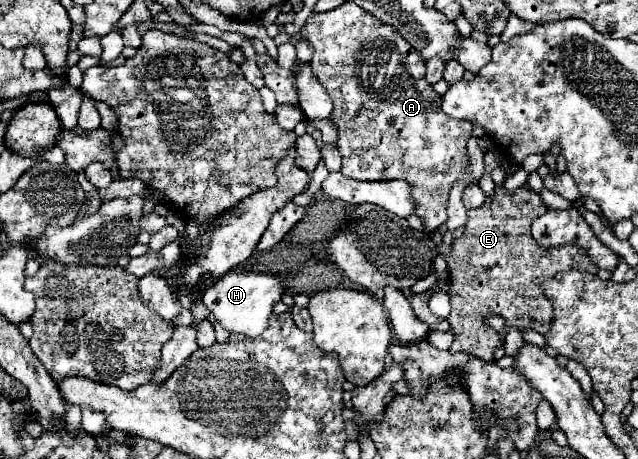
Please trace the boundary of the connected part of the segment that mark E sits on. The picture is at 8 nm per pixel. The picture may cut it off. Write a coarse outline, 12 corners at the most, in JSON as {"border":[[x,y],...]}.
{"border":[[497,187],[439,245],[451,279],[453,353],[493,361],[501,335],[545,335],[545,279],[597,273],[579,245],[545,249],[535,191]]}

